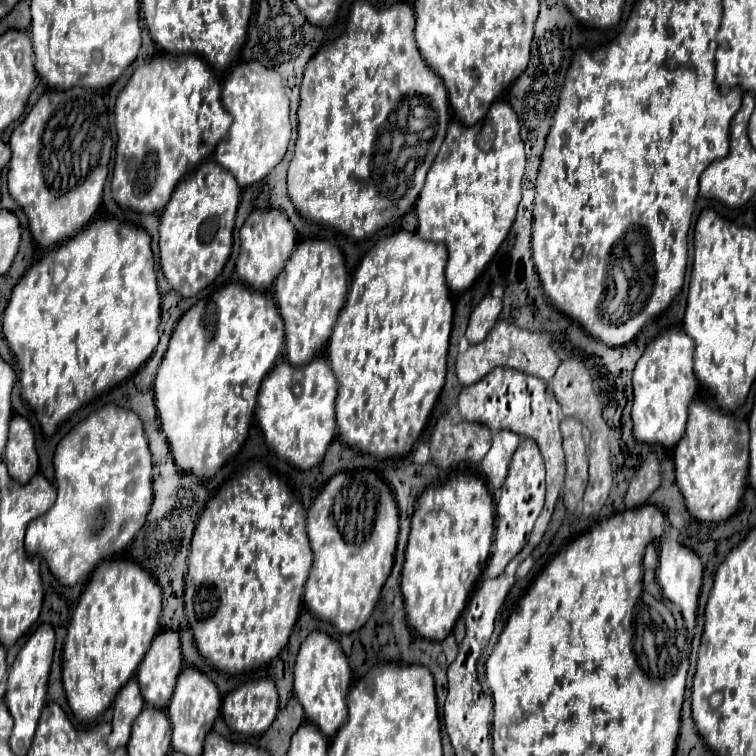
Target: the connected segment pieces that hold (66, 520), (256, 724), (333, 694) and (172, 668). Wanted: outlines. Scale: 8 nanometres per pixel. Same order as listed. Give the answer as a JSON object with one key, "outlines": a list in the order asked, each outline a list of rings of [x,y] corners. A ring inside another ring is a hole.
{"outlines":[[[[106,404],[78,422],[56,446],[54,452],[58,498],[54,506],[40,518],[36,518],[26,530],[26,548],[42,556],[52,574],[66,586],[74,586],[80,578],[88,578],[92,570],[102,562],[124,552],[142,528],[148,508],[152,504],[152,462],[148,440],[140,418],[118,404]]],[[[272,678],[240,684],[222,700],[222,716],[230,730],[240,734],[262,734],[278,712],[278,690]]],[[[310,632],[302,642],[294,664],[294,696],[300,700],[308,722],[316,724],[324,736],[334,736],[340,724],[348,718],[346,694],[350,688],[350,666],[342,652],[342,646],[324,632]]],[[[158,632],[136,672],[136,680],[140,684],[146,704],[154,708],[166,708],[168,700],[172,698],[180,670],[182,652],[178,632]]]]}

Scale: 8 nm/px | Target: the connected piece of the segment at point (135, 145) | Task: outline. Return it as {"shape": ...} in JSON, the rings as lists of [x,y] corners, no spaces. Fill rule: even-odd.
{"shape":[[[172,54],[156,56],[134,70],[116,100],[114,116],[118,116],[118,160],[112,174],[112,194],[122,208],[132,208],[142,214],[162,210],[180,176],[186,176],[196,164],[210,158],[216,144],[224,140],[228,124],[232,124],[222,104],[222,82],[216,72],[198,56]]]}

